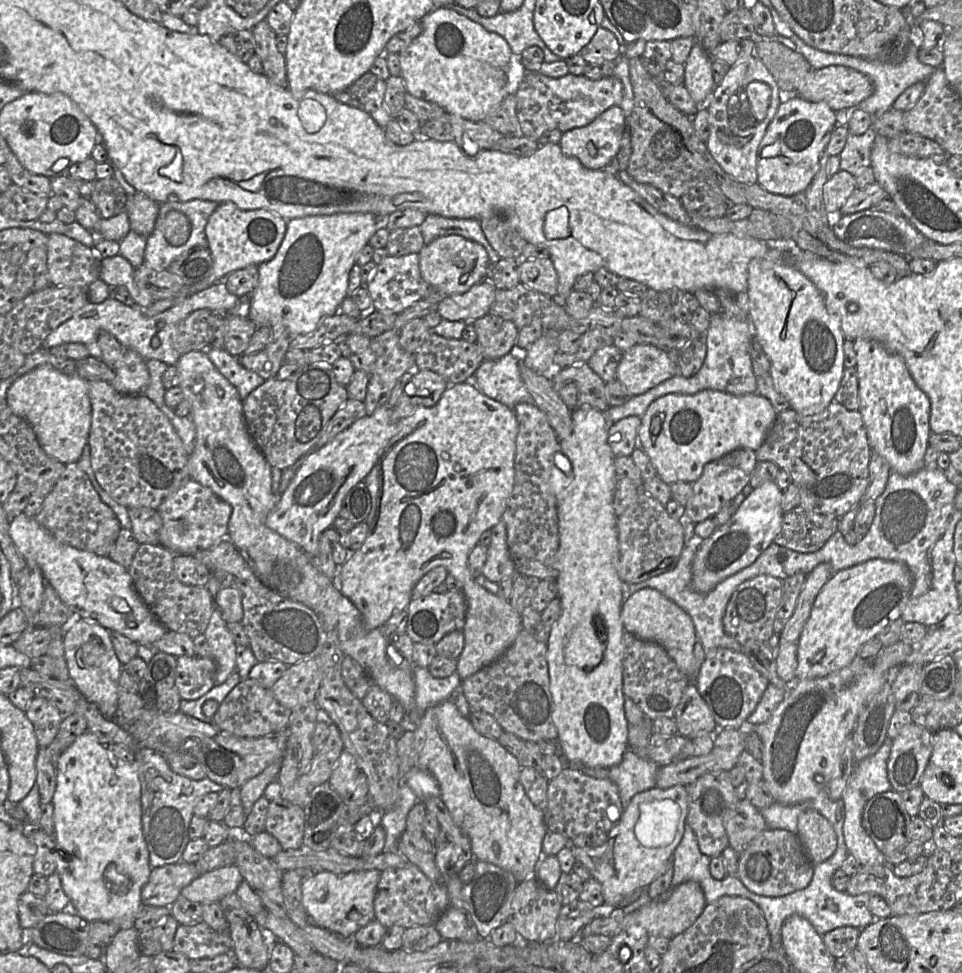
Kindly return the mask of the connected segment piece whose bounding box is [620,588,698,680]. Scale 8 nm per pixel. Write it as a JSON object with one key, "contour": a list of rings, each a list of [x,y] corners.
{"contour":[[[643,588],[624,601],[620,616],[625,631],[640,639],[662,645],[679,669],[692,680],[694,646],[698,639],[693,621],[687,612],[658,590]]]}

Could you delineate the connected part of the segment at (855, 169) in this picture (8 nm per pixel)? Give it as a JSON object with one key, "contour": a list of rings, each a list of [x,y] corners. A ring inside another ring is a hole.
{"contour":[[[868,129],[862,135],[849,133],[846,144],[840,153],[840,170],[849,172],[854,177],[860,175],[867,167],[871,167],[871,150],[877,132]]]}

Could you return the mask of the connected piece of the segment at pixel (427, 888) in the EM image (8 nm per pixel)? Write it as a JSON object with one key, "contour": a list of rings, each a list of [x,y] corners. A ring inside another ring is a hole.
{"contour":[[[414,864],[402,868],[388,868],[381,872],[374,898],[374,920],[386,928],[400,926],[404,929],[434,924],[449,905],[446,887],[431,881]]]}

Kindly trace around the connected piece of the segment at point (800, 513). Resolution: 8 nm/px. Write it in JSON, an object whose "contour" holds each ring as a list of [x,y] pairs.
{"contour":[[[799,505],[784,513],[781,530],[773,542],[800,553],[812,553],[818,551],[838,530],[838,527],[839,518],[818,514]]]}

